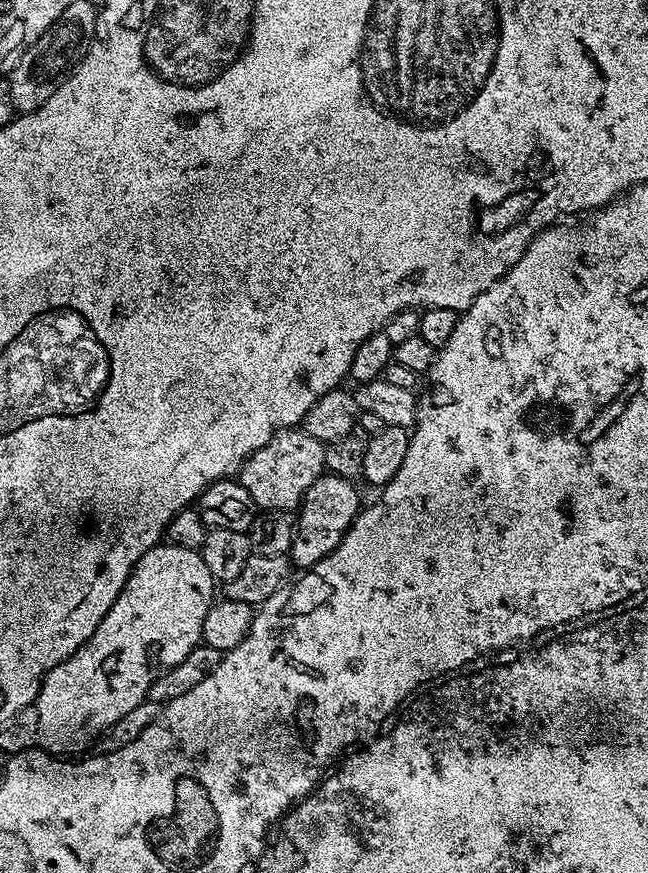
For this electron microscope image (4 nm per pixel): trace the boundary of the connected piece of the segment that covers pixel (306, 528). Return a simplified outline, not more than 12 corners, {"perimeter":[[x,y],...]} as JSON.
{"perimeter":[[325,474],[306,490],[290,553],[313,568],[362,507],[353,481]]}

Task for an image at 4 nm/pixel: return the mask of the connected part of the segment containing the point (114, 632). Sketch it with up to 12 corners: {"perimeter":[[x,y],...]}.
{"perimeter":[[161,542],[40,683],[39,747],[83,753],[200,647],[218,582]]}

